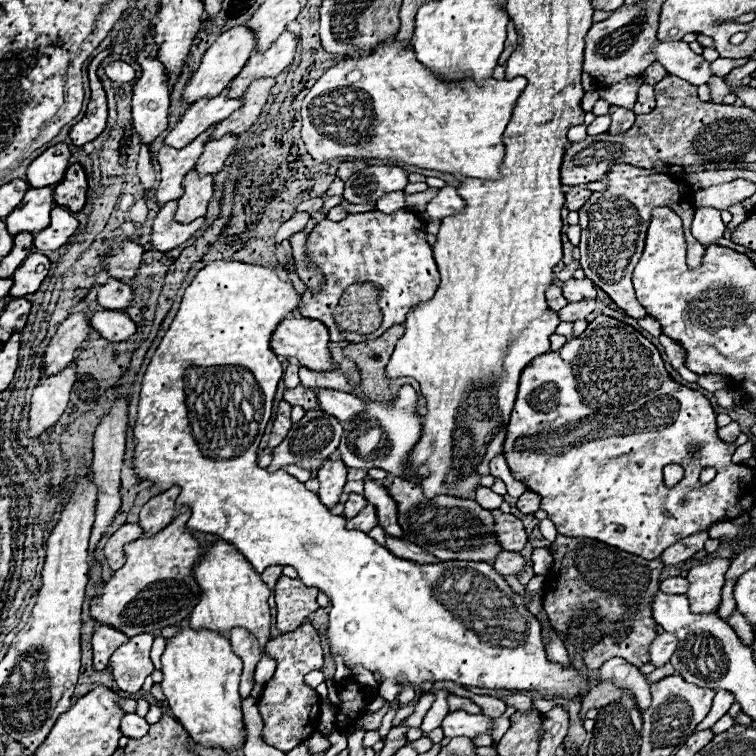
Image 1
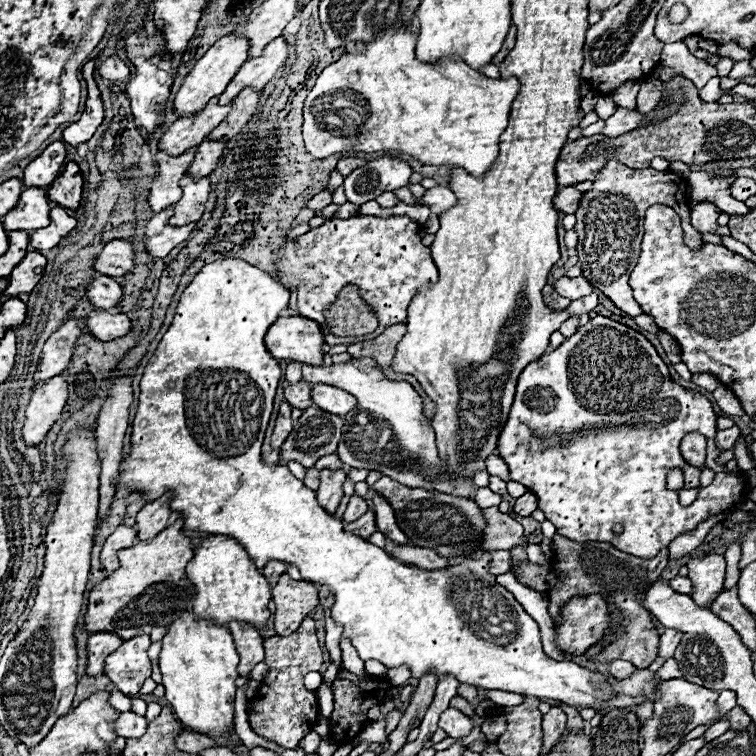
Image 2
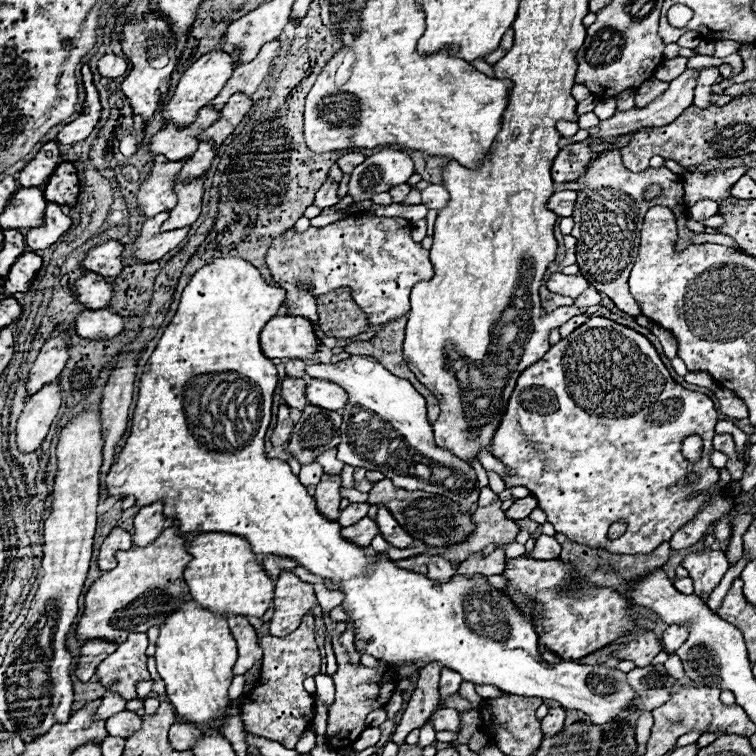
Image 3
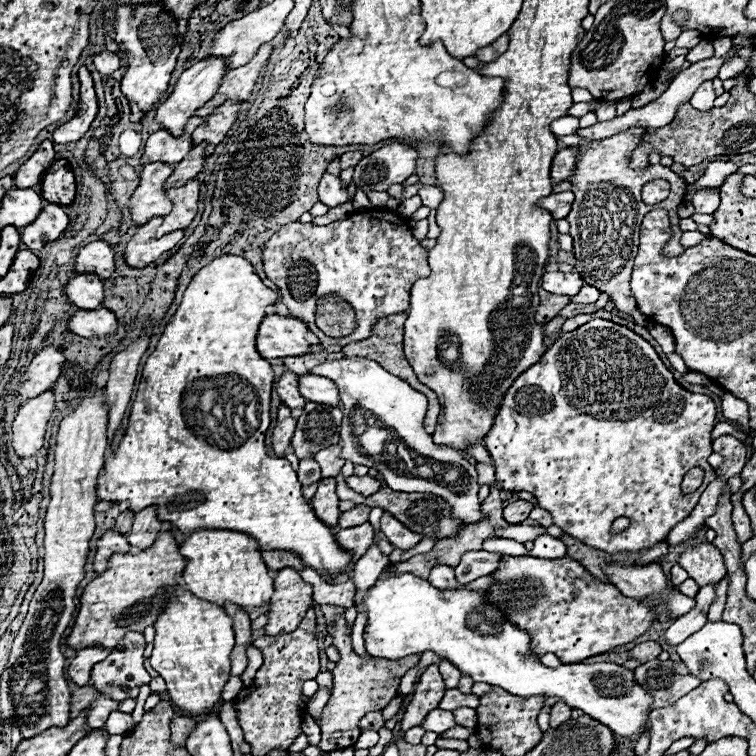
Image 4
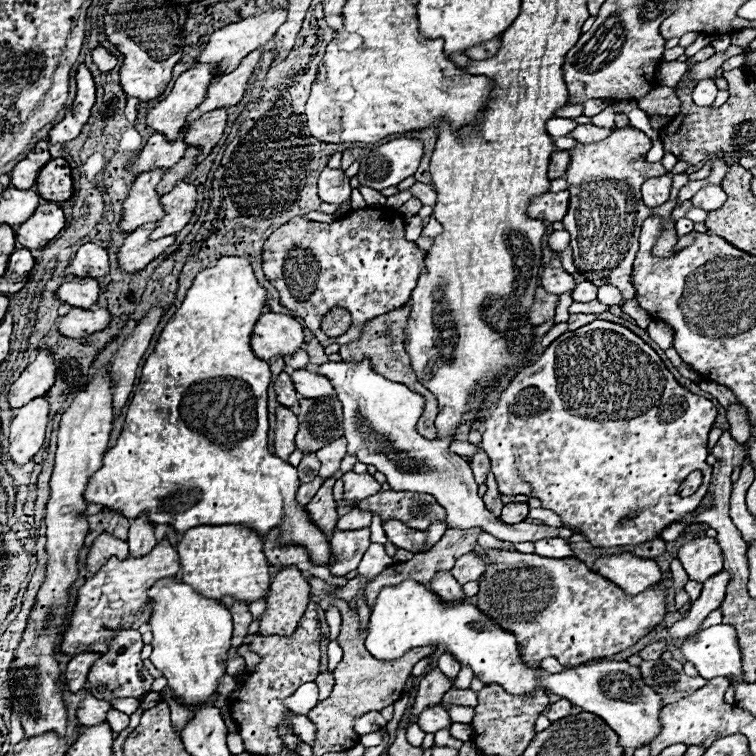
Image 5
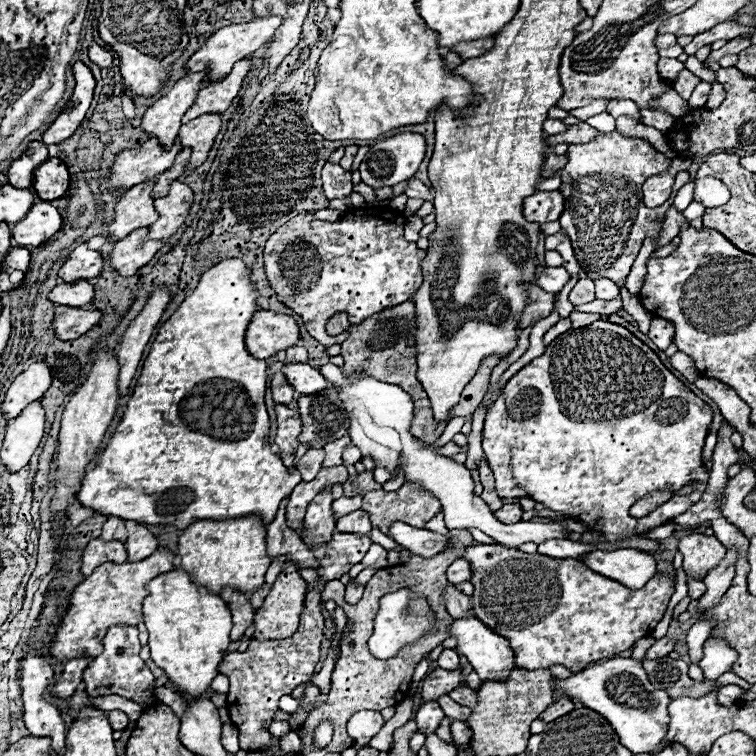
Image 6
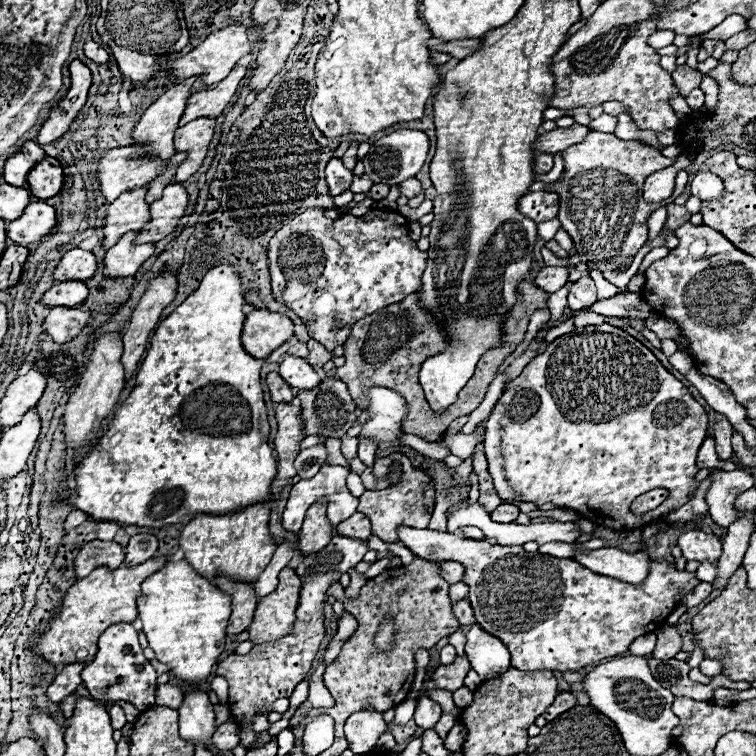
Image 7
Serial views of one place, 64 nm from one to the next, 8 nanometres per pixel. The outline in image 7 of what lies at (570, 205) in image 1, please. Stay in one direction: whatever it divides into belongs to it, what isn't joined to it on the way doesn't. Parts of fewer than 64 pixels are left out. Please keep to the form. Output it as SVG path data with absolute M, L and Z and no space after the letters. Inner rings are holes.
M528 192L520 198L520 212L536 222L554 220L560 208L560 196L556 192Z

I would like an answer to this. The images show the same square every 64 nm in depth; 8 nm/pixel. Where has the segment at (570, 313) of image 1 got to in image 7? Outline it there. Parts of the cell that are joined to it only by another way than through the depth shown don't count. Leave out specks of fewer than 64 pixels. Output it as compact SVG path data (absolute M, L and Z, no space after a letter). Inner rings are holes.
M584 276L580 280L574 282L574 286L570 288L570 294L568 294L568 306L572 310L582 310L590 304L594 304L598 298L596 298L596 286L594 286L594 280L590 276Z

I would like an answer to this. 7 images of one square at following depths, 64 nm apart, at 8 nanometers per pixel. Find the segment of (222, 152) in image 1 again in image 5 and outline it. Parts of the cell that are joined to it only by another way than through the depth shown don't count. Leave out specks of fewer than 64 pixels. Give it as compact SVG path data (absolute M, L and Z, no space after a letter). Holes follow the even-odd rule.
M188 146L188 152L184 154L184 158L182 158L178 164L174 164L172 168L166 170L164 180L158 184L156 192L160 192L160 194L170 192L170 190L176 186L176 182L186 180L186 176L192 174L194 168L196 168L196 156L198 156L198 154L200 154L200 148L196 148L196 146Z

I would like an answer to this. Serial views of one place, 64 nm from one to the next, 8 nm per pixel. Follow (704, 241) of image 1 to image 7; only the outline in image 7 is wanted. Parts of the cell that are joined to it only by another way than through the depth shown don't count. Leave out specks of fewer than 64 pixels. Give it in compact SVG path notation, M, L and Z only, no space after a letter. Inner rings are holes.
M698 172L690 182L692 196L698 196L702 202L714 202L724 198L724 184L718 176L710 172Z

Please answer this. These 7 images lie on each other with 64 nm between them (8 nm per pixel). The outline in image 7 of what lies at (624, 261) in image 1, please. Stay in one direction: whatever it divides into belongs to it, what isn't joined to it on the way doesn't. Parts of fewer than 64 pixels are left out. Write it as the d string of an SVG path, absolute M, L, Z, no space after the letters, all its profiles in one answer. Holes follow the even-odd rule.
M592 130L584 142L564 150L564 170L558 182L548 190L560 192L558 220L574 240L576 252L590 270L600 270L602 274L626 270L622 264L630 262L648 240L648 216L656 208L662 208L680 196L688 184L688 172L680 170L676 174L674 194L668 200L660 204L644 202L644 180L650 174L672 166L674 162L676 158L666 158L652 146L634 140L620 140L614 134L596 130Z

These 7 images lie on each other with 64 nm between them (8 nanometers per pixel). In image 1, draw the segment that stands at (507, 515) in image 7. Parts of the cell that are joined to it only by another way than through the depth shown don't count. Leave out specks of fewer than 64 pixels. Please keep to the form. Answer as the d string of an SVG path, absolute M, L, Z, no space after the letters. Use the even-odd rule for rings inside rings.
M526 490L520 498L518 498L518 504L516 508L522 512L522 514L534 514L538 508L540 508L540 496L532 490Z

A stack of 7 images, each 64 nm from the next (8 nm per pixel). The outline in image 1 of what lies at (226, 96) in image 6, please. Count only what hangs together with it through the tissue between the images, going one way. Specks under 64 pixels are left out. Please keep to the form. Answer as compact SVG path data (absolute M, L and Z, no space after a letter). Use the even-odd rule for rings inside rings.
M284 32L268 50L254 52L250 56L248 64L244 66L244 70L236 76L236 80L232 80L230 96L240 98L242 92L246 92L254 80L278 76L284 68L288 68L292 64L296 46L298 46L298 34Z

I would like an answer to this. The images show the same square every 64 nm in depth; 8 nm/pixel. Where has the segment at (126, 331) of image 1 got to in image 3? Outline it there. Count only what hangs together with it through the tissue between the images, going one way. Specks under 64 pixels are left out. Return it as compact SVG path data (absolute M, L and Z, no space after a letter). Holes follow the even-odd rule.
M86 310L76 318L76 332L82 338L108 340L124 330L124 318L112 310Z

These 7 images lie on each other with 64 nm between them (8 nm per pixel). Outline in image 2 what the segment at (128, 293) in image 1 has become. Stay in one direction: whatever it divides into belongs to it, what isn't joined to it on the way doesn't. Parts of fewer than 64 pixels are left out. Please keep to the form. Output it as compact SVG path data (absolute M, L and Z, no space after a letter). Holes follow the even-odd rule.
M98 276L98 278L92 278L92 282L88 284L86 296L90 298L94 306L102 310L110 310L122 302L124 292L122 292L122 286L114 278Z

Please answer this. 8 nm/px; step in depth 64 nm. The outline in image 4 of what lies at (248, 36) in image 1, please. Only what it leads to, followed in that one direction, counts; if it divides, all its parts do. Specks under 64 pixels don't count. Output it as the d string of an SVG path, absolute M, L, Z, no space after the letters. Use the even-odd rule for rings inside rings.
M208 56L200 62L196 62L194 66L186 68L182 72L182 76L178 78L178 82L174 86L174 92L168 96L168 100L164 100L156 108L156 122L162 128L168 128L174 136L180 136L184 132L184 126L188 124L188 120L194 116L194 112L200 106L204 106L216 94L216 90L220 86L220 80L224 78L226 72L228 72L228 68L226 68L226 60L222 56Z

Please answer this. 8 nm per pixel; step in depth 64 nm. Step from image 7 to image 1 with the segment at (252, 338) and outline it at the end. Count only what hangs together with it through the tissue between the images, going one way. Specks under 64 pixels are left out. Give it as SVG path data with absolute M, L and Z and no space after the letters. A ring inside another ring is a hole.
M286 318L272 334L272 348L278 356L292 356L314 372L334 370L328 344L328 328L310 318Z

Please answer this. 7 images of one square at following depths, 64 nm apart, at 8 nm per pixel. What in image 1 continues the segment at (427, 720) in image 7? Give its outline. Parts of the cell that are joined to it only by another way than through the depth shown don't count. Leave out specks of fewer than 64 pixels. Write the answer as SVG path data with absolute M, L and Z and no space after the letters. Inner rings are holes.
M458 710L458 712L450 712L444 718L442 730L446 738L454 738L454 736L476 738L478 734L492 734L494 720L484 714L468 714Z

